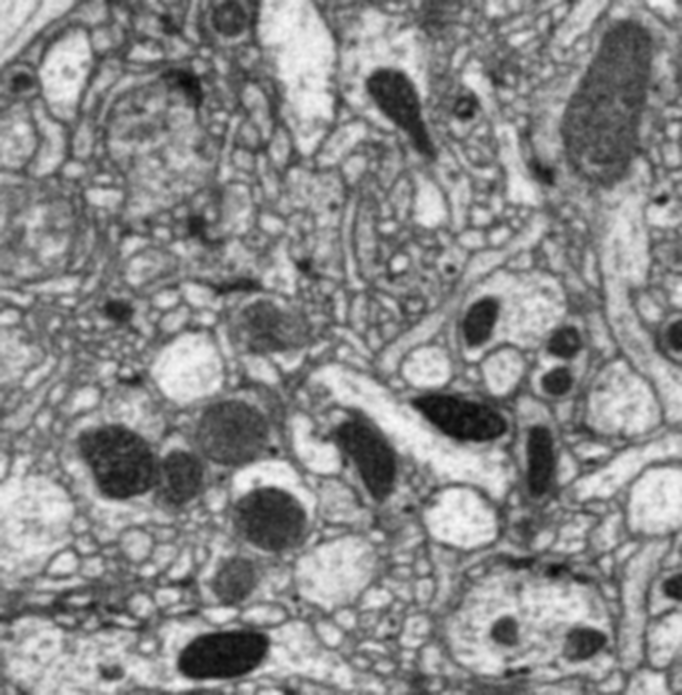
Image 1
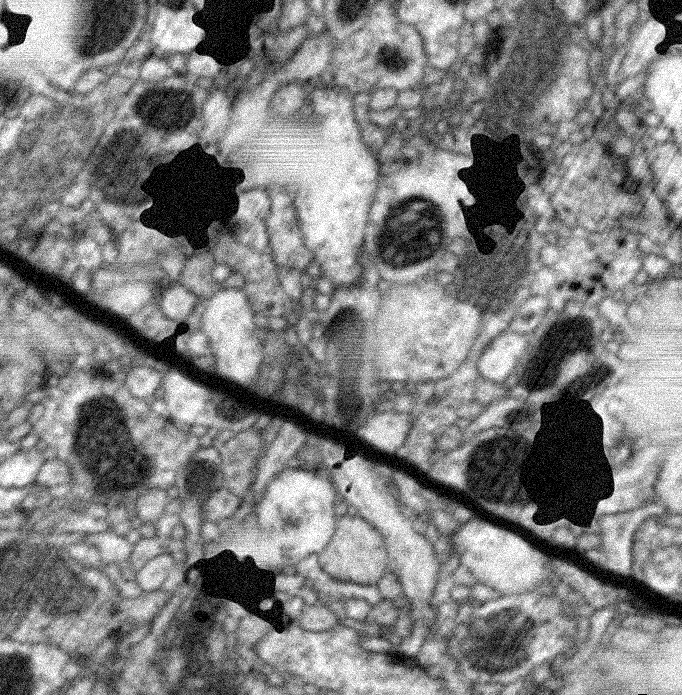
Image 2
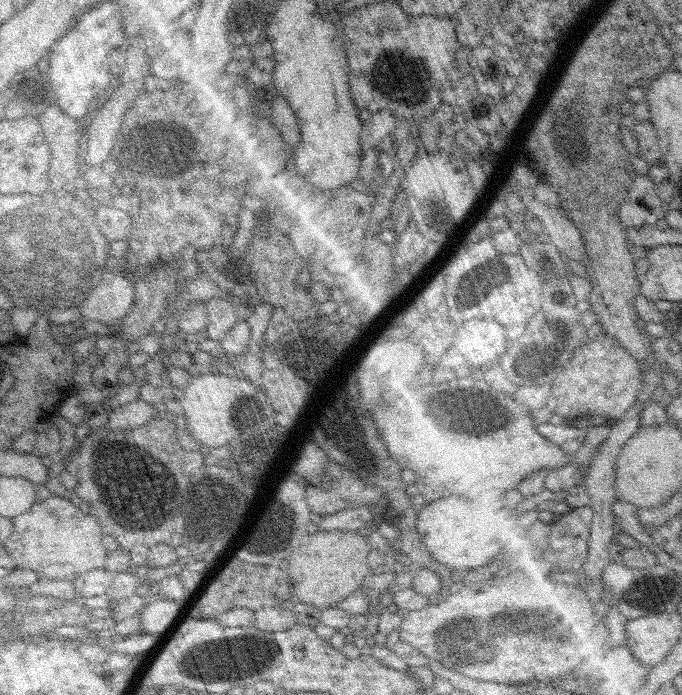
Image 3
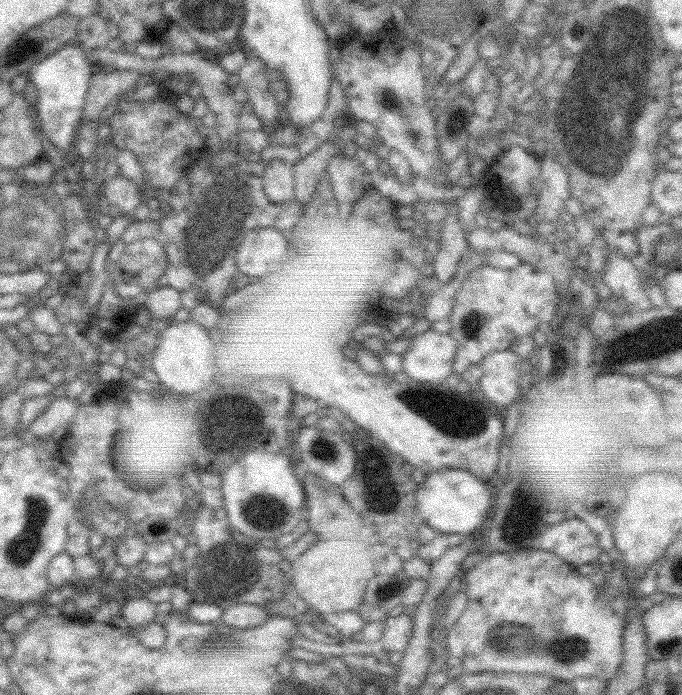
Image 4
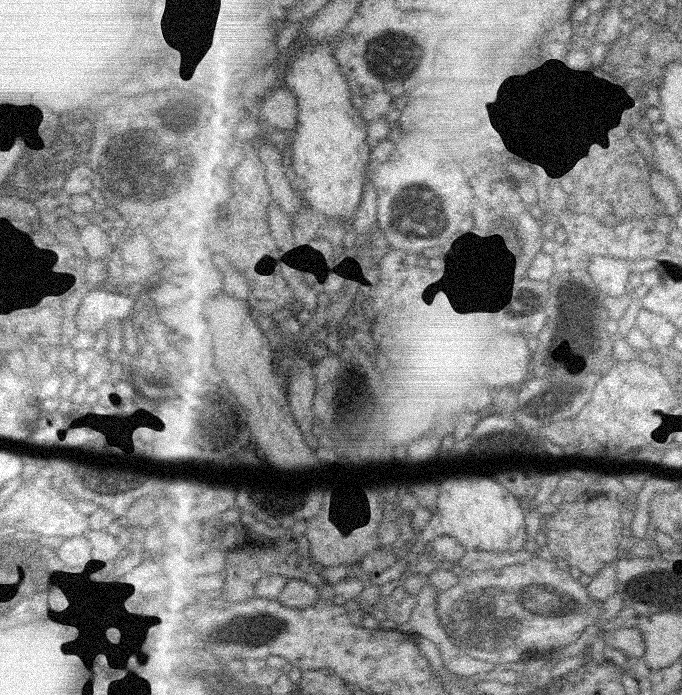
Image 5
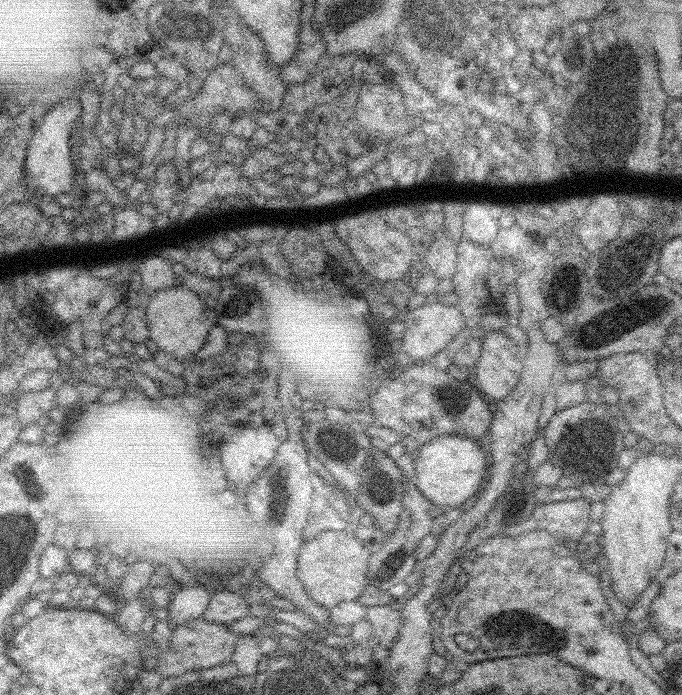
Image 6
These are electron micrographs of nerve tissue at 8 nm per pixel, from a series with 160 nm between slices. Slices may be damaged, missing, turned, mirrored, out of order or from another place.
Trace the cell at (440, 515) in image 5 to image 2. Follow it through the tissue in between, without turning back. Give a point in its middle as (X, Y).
(500, 552)

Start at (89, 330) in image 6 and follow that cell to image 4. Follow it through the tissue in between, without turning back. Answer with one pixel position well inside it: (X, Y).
(202, 245)

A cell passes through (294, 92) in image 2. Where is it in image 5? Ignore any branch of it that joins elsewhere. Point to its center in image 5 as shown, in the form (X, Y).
(280, 109)

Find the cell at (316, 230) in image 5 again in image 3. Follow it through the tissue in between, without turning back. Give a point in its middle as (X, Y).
(348, 212)

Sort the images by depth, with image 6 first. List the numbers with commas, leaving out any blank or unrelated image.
6, 4, 1, 3, 5, 2

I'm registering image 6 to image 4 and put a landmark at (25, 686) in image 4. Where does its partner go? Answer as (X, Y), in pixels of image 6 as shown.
(24, 677)

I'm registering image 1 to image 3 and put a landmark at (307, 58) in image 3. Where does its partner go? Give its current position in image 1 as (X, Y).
(301, 58)

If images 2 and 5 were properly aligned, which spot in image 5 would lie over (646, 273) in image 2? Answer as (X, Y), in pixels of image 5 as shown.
(651, 265)

